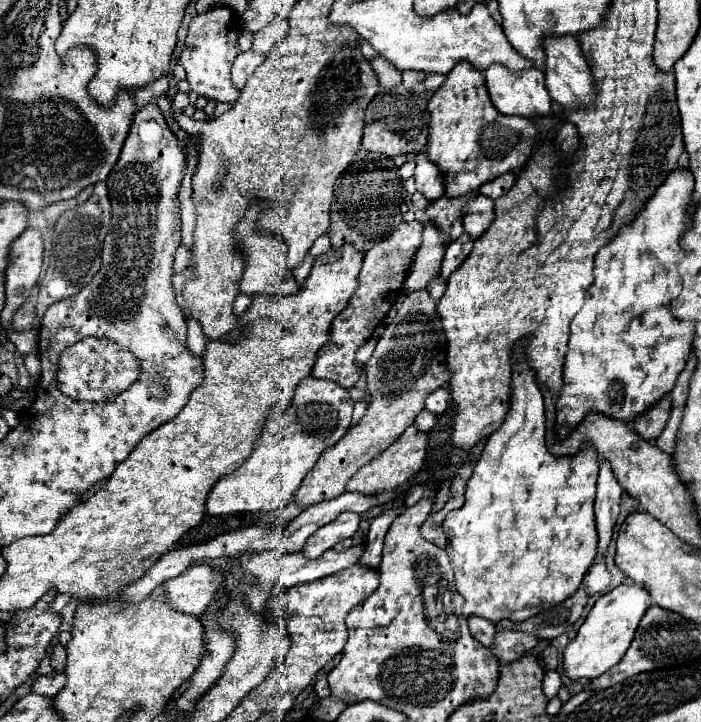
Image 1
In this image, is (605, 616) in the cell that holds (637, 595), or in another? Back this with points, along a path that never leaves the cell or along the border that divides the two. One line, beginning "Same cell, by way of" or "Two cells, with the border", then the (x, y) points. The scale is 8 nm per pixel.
Same cell, by way of (621, 605)

